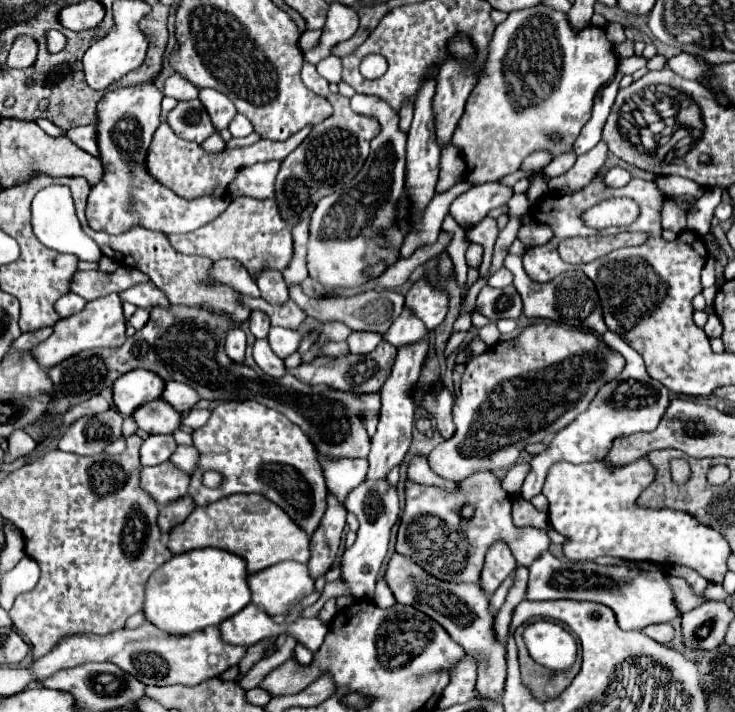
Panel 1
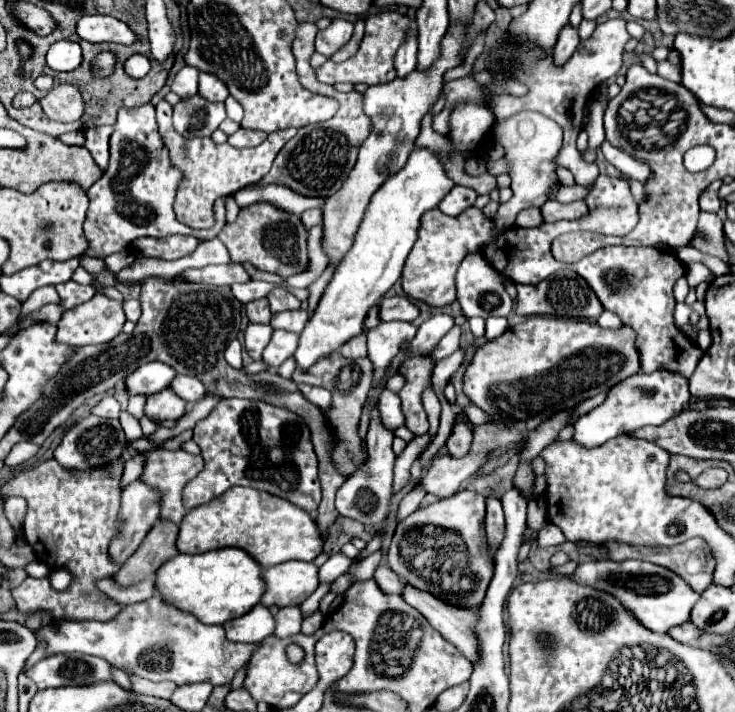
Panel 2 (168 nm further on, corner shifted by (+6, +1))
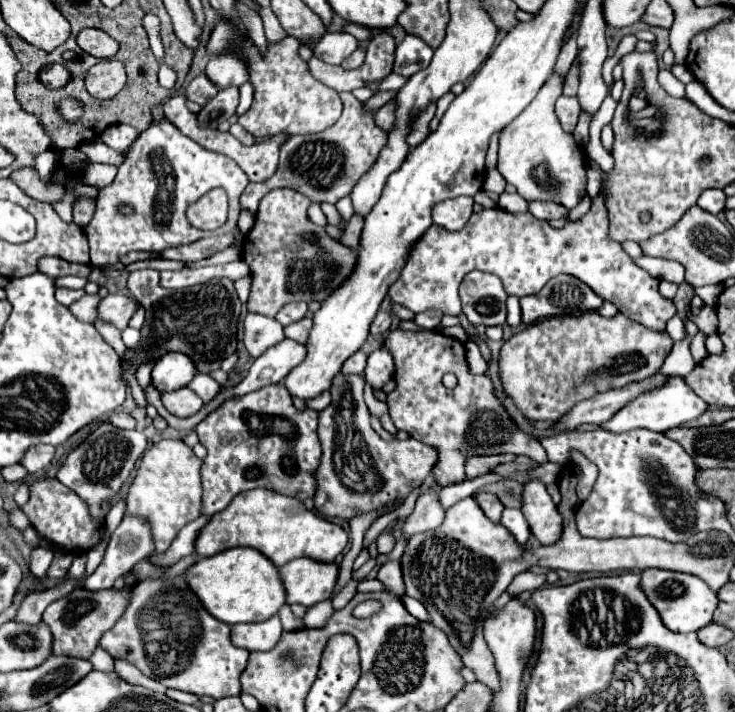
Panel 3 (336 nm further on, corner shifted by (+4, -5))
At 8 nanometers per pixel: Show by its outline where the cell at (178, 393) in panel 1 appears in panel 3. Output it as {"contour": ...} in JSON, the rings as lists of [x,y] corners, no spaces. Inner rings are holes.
{"contour":[[[197,373],[195,379],[189,383],[189,389],[193,389],[203,401],[211,401],[221,391],[221,385],[213,377]]]}

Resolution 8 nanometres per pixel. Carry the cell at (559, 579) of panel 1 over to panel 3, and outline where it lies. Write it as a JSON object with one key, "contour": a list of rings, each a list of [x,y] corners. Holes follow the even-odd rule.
{"contour":[[[661,569],[643,571],[643,591],[647,593],[655,609],[659,609],[663,623],[675,633],[691,633],[703,629],[713,621],[713,613],[719,605],[717,593],[711,591],[699,577],[677,571],[661,571]]]}

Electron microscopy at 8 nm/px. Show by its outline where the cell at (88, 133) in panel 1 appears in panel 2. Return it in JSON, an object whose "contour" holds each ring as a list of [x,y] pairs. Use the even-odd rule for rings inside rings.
{"contour":[[[104,125],[99,127],[91,127],[87,129],[83,135],[85,135],[85,145],[89,149],[89,153],[93,155],[93,159],[97,161],[97,165],[101,169],[107,167],[107,161],[109,161],[109,139],[113,133],[113,126]]]}

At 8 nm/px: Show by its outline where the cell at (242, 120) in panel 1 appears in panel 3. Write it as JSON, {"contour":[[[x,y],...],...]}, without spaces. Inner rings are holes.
{"contour":[[[247,83],[247,85],[239,87],[239,91],[241,91],[241,95],[239,95],[239,107],[237,107],[237,113],[243,115],[243,113],[247,113],[249,105],[251,105],[251,101],[253,101],[253,85]]]}

